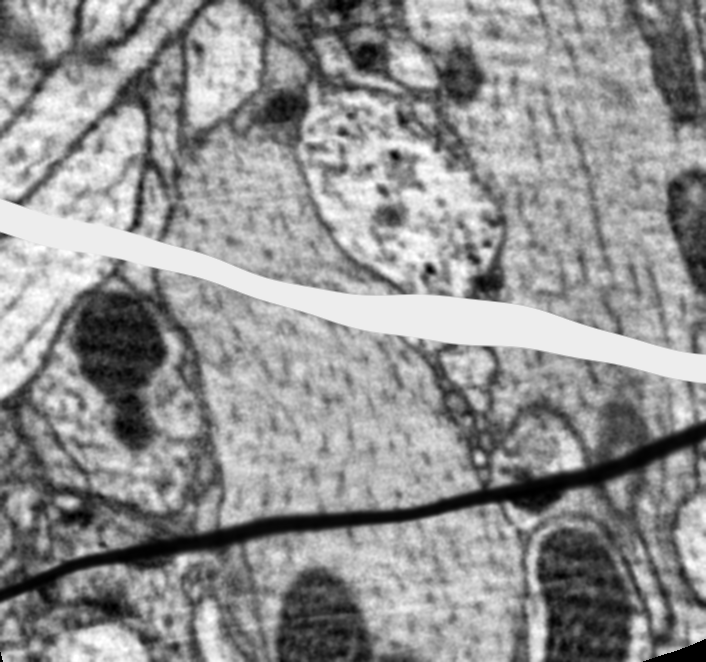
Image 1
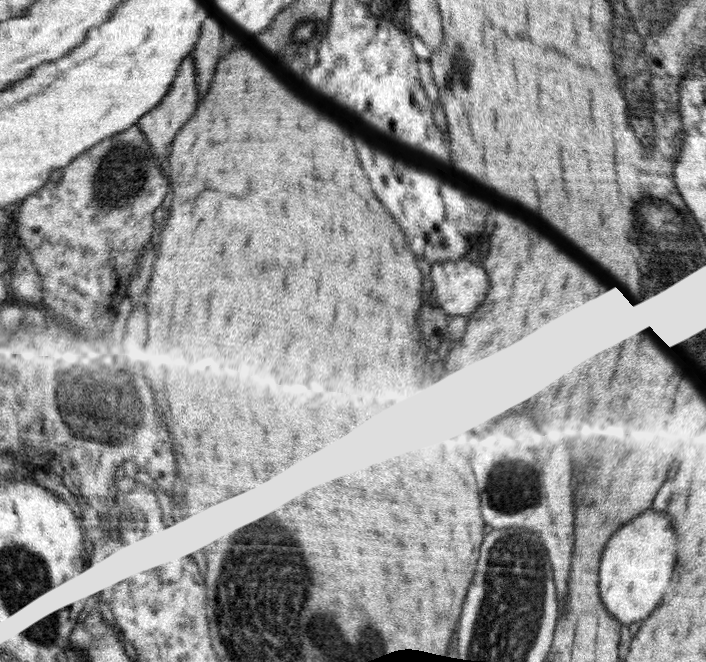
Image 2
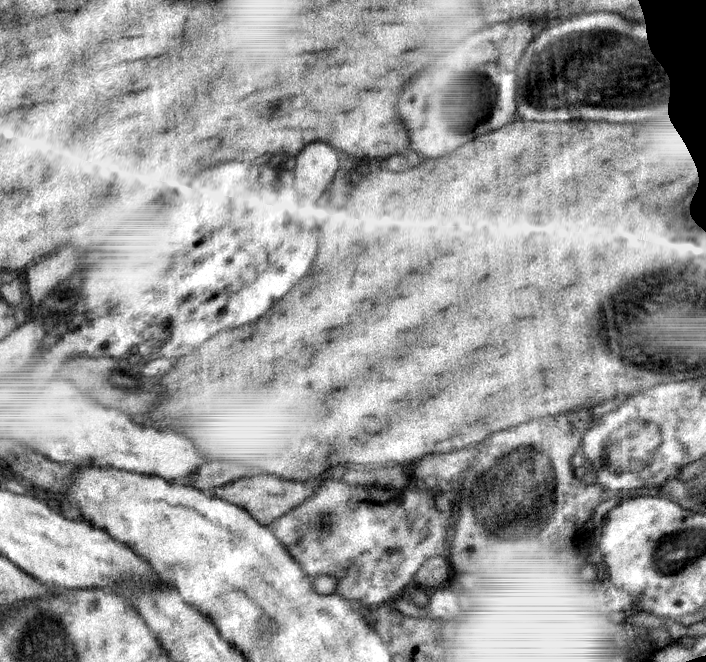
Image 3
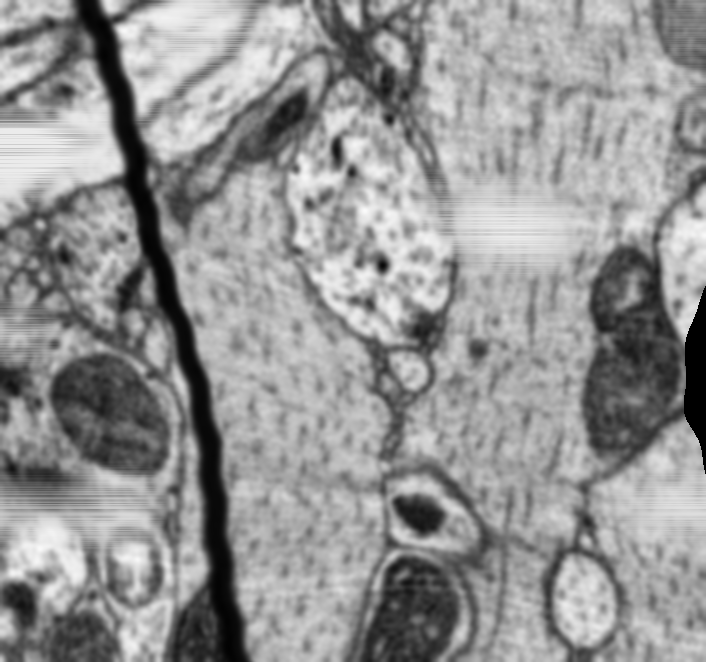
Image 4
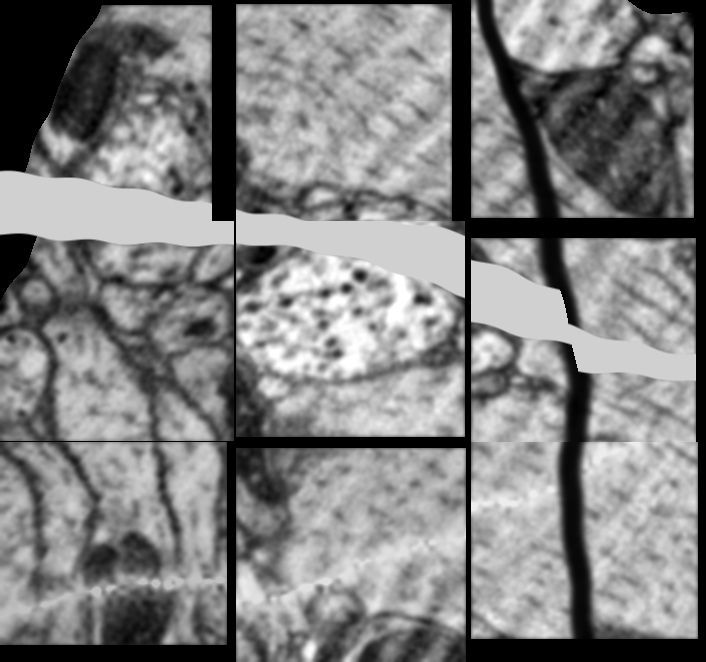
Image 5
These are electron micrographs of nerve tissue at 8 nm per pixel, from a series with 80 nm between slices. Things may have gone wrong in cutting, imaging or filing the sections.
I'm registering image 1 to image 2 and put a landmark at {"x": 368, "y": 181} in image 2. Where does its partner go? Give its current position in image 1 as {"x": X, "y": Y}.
{"x": 360, "y": 270}

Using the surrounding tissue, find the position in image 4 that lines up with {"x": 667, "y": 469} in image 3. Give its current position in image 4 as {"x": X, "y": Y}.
{"x": 107, "y": 605}

